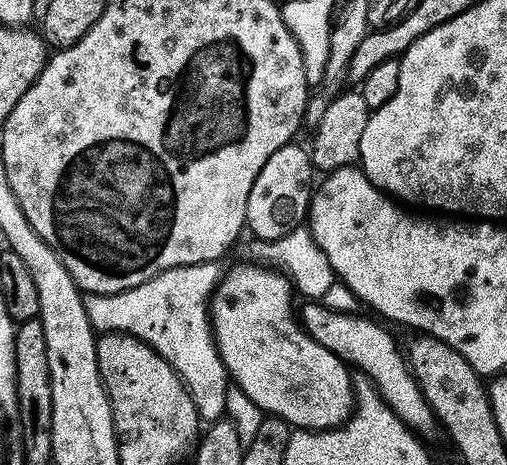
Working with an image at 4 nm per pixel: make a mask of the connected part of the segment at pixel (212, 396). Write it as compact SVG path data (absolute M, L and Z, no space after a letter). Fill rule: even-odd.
M201 262L168 268L152 276L152 280L144 280L144 284L136 284L136 288L128 288L115 294L86 294L84 298L88 320L94 325L95 331L130 334L140 339L150 345L177 372L192 396L192 404L196 404L199 419L206 424L218 422L224 417L225 401L232 385L224 360L218 355L218 347L214 345L214 332L210 328L210 299L215 286L224 277L223 267L220 267L218 262Z

